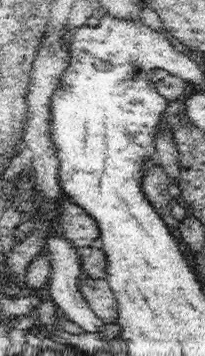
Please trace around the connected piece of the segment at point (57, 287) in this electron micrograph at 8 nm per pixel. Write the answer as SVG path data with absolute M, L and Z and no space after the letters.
M57 231L46 239L46 245L42 247L41 253L46 254L50 258L50 264L52 264L51 278L46 286L48 289L47 298L55 303L57 309L65 318L77 324L85 332L102 333L106 323L88 306L88 303L80 294L80 290L78 290L82 262L75 248L68 239L59 237Z

